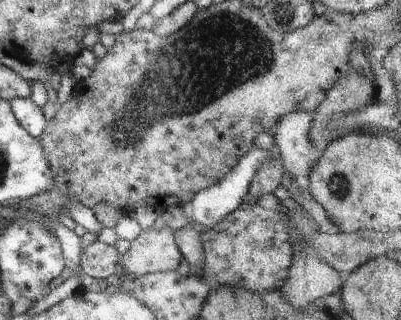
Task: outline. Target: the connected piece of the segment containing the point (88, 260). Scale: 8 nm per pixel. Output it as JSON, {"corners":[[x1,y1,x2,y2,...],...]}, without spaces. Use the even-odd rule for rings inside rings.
{"corners":[[102,239,96,240,82,250,82,272,91,278,108,279,118,271,120,255,114,245,108,245]]}

